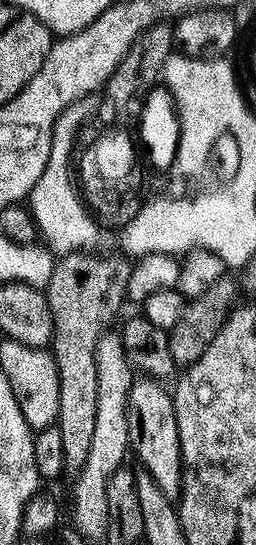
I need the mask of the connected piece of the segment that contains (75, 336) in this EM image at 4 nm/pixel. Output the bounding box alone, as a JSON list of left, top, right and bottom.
[47,252,131,472]

